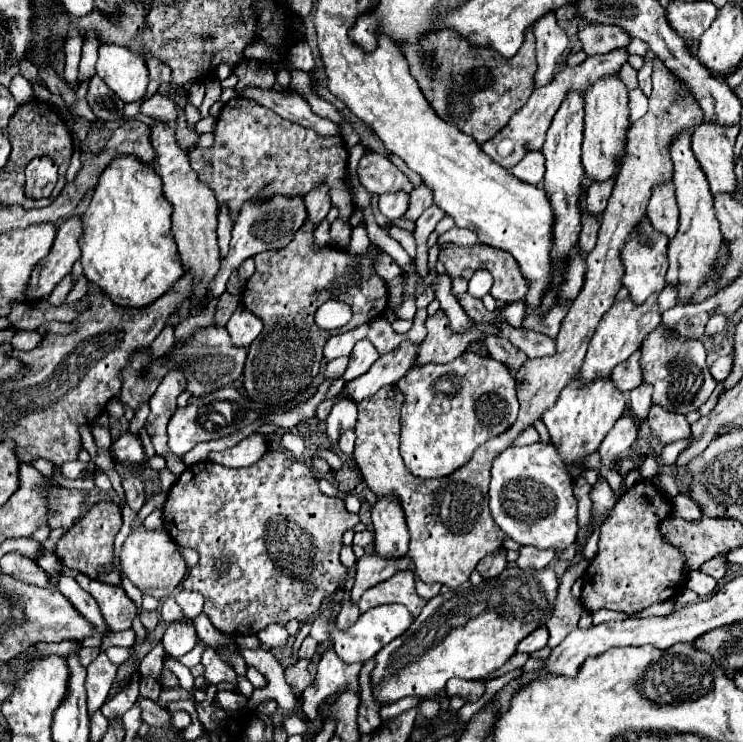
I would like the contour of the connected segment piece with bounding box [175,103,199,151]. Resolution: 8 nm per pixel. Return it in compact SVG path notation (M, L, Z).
M175 103L175 107L177 107L175 139L177 139L177 145L179 145L183 151L189 151L191 147L195 147L195 145L197 145L199 135L197 135L197 131L195 131L195 127L191 127L191 125L187 123L187 117L185 117L183 107L181 107L179 103Z

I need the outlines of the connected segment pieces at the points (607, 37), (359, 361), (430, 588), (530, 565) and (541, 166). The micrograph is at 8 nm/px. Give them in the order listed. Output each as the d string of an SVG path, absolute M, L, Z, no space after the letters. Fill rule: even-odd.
M589 25L583 31L579 31L579 39L587 55L609 53L617 47L627 47L631 43L629 35L625 35L621 27L613 27L613 25Z
M369 339L357 341L353 347L353 353L351 353L351 361L343 373L343 381L351 381L351 379L357 379L359 375L367 373L369 367L377 361L377 357L379 357L379 353Z
M417 581L417 593L425 599L431 599L435 595L441 593L441 583L423 583L423 581Z
M521 547L517 565L521 569L545 569L557 553L553 549L537 549L537 547Z
M529 151L511 171L517 179L531 183L531 185L539 185L543 181L545 175L545 161L541 151Z

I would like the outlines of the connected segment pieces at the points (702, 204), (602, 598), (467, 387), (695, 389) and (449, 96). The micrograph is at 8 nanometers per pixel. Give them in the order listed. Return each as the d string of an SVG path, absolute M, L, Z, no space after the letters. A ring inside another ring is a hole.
M693 129L681 133L671 145L671 159L675 163L673 185L675 185L681 219L679 219L679 231L677 231L675 239L669 243L667 283L677 289L679 303L689 303L691 297L707 283L707 279L715 267L719 247L723 245L719 221L713 213L713 195L709 191L707 177L701 171L701 165L697 163L695 155L691 151L691 133L693 133Z
M641 479L625 491L611 515L605 519L599 537L597 557L583 575L581 603L589 611L601 607L635 613L653 603L679 595L685 587L683 555L659 533L659 523L669 515L671 501L649 481Z
M463 353L453 363L437 365L427 363L421 369L411 369L399 383L405 401L401 407L401 432L400 432L400 453L405 461L405 467L415 477L443 477L465 465L473 451L483 445L487 439L501 435L505 429L509 429L519 411L519 403L515 397L515 379L509 373L509 369L491 359L481 357L477 353ZM439 401L439 411L433 411L433 403Z
M659 327L651 331L641 345L641 373L643 383L653 385L653 403L665 407L665 411L677 411L679 415L697 411L717 387L705 363L703 343L683 337L665 337Z
M529 29L525 33L525 43L515 57L505 59L493 49L473 49L465 39L457 37L455 31L437 31L423 39L419 47L401 47L411 75L417 79L425 99L435 109L435 113L447 123L455 123L457 129L471 135L479 145L501 131L511 115L521 109L531 91L535 75L535 35ZM423 55L433 55L433 65L421 65Z

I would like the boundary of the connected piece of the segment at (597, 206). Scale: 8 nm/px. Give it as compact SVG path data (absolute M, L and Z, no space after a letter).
M615 177L609 179L607 183L593 183L587 189L587 213L589 215L601 215L605 211L613 185L615 185Z

